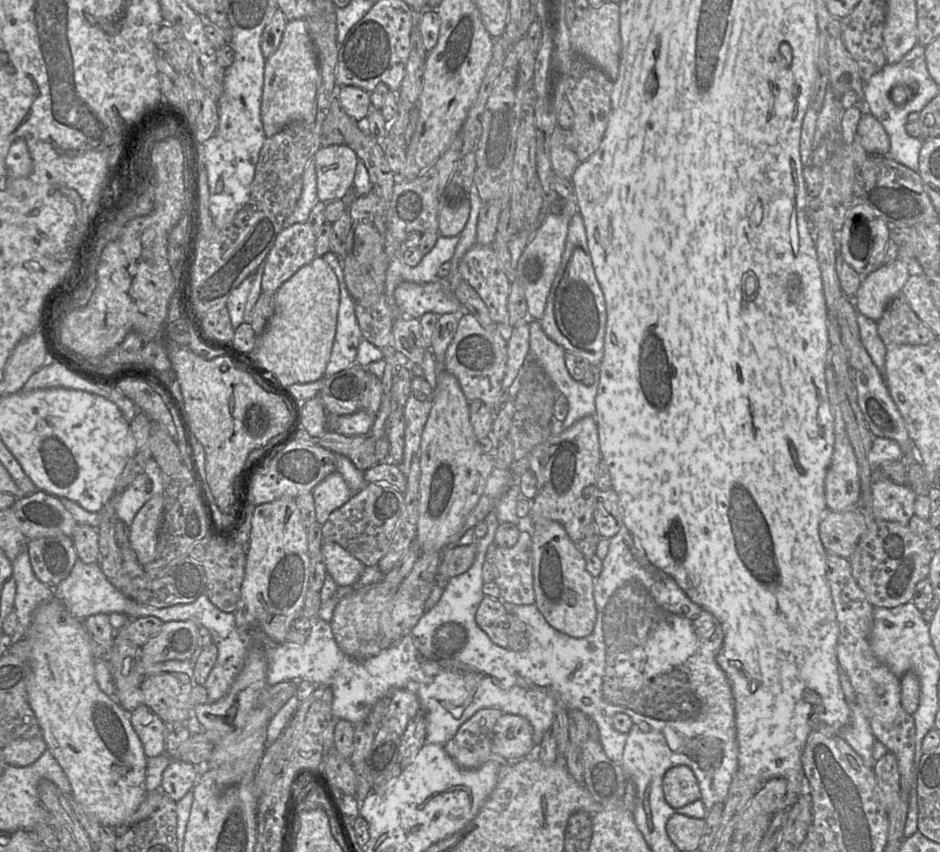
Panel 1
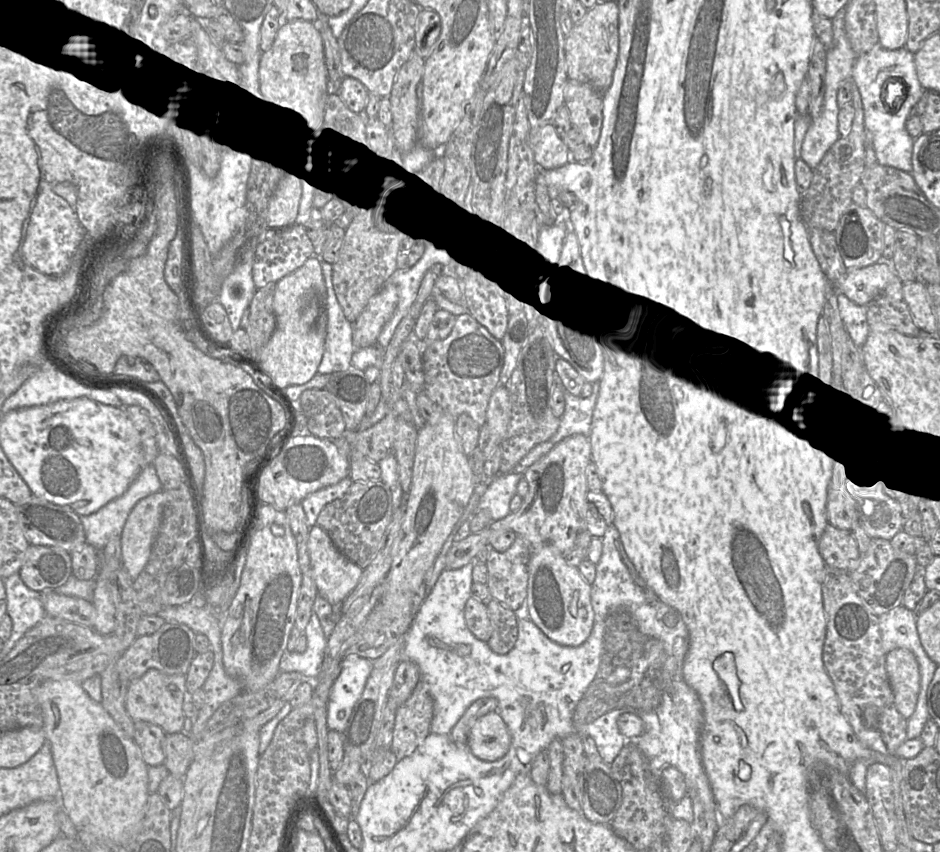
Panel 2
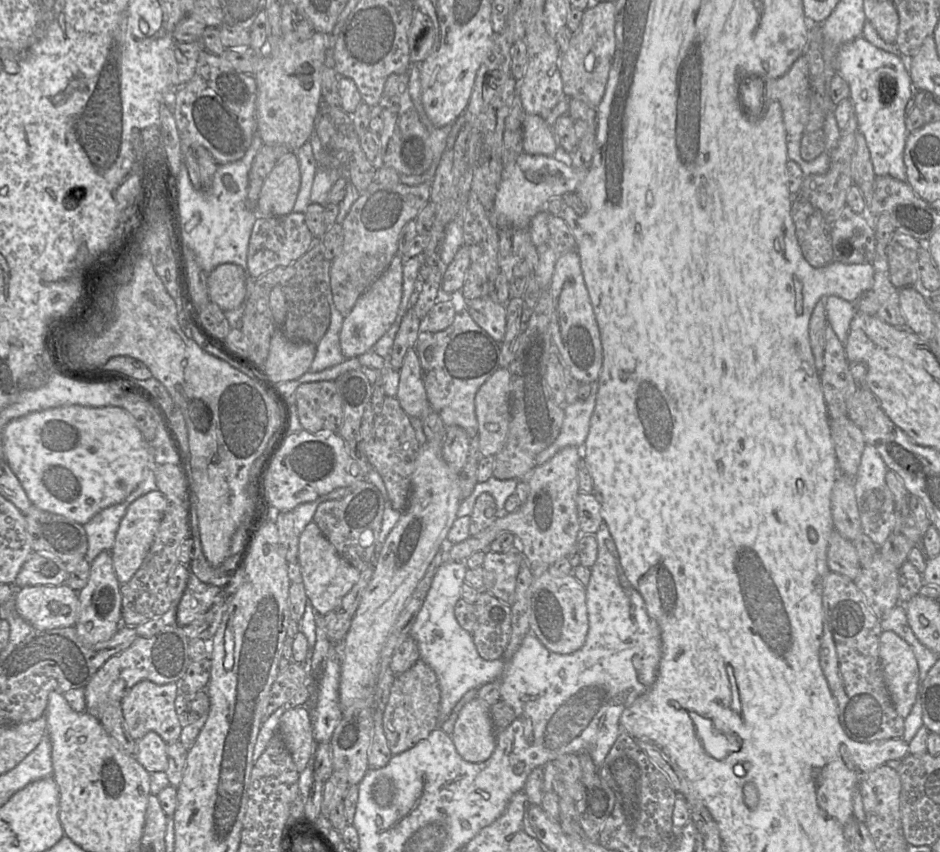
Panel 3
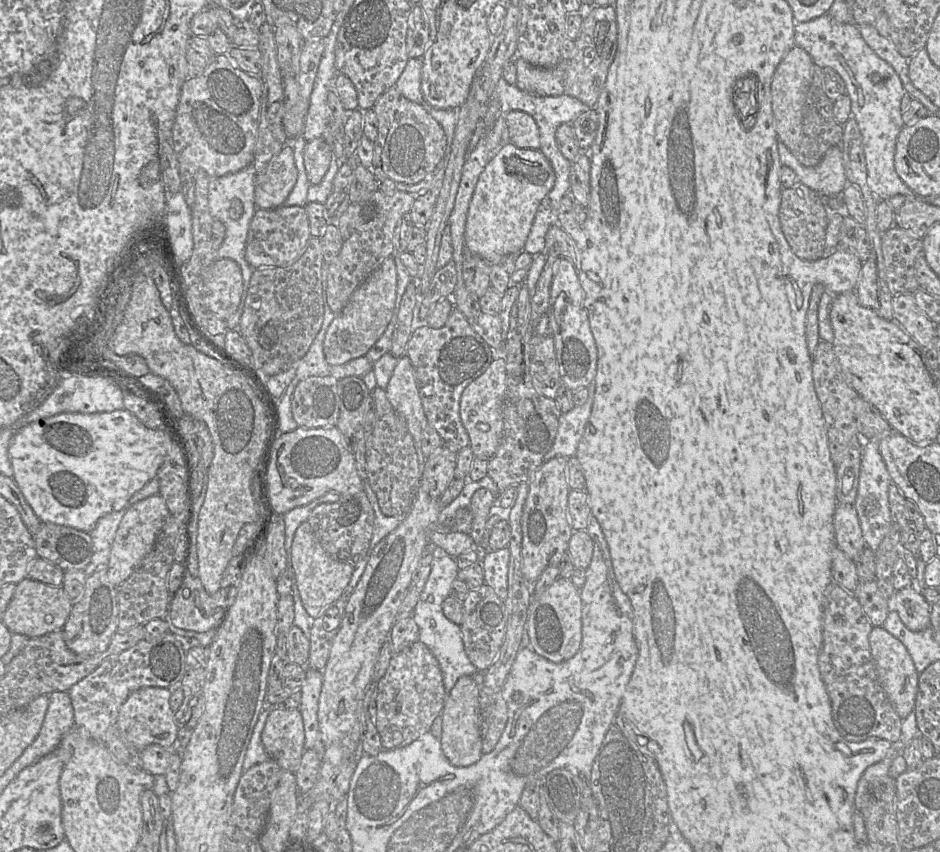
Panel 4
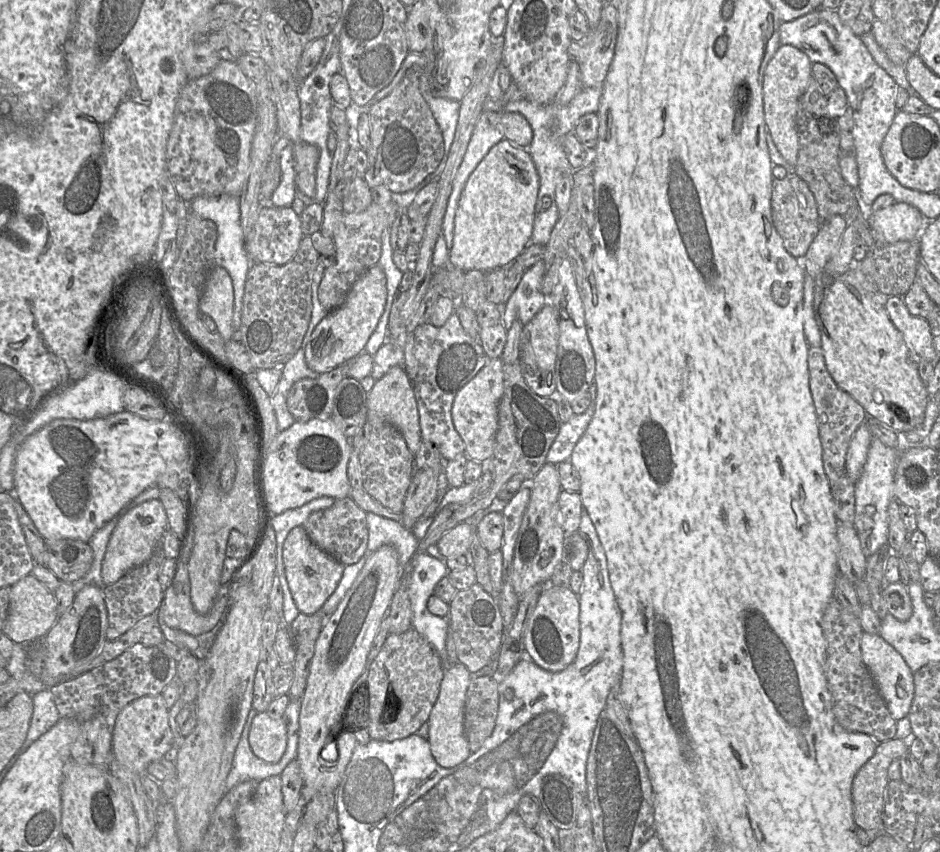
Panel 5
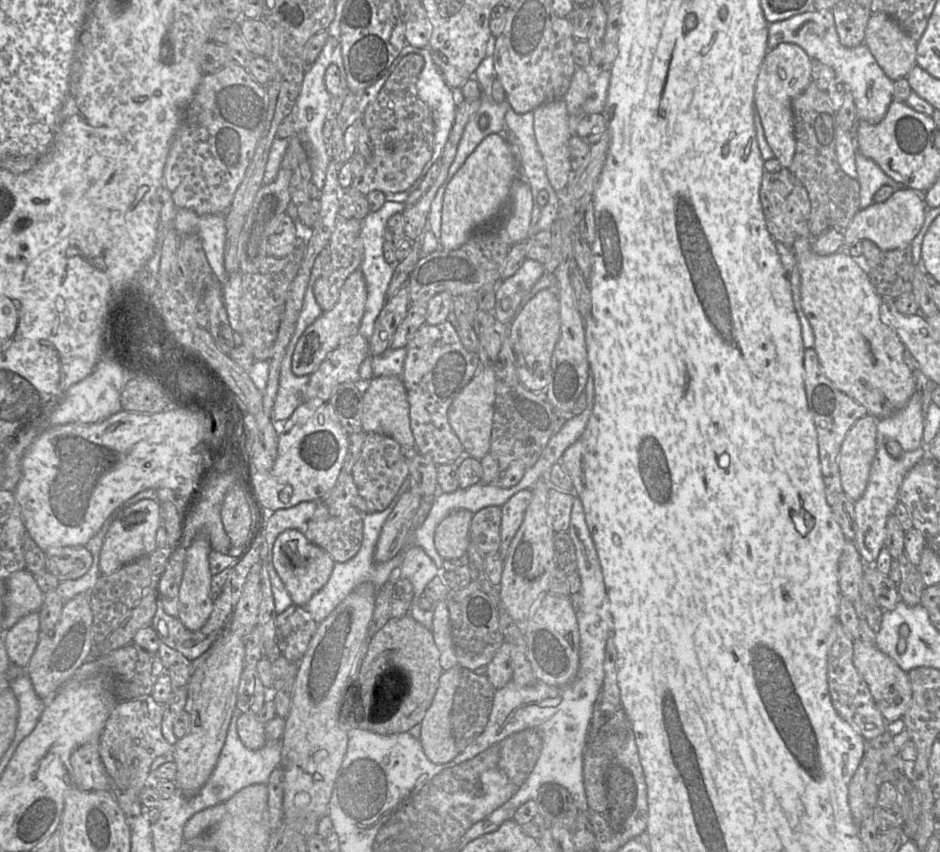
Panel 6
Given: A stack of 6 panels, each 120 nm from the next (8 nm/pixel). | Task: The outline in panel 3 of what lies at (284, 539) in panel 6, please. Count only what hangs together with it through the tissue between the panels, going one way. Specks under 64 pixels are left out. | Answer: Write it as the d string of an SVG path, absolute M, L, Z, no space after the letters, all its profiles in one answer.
M313 521L310 522L299 536L298 562L305 592L313 609L325 616L339 605L343 597L360 579L361 571L342 558L320 528Z

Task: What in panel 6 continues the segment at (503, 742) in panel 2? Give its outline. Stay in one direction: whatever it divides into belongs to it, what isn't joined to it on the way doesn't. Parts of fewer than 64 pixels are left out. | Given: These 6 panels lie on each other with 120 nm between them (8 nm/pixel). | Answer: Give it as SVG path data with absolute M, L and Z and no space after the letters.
M459 665L443 671L432 704L420 723L419 740L424 753L434 764L448 763L459 754L452 735L451 711L461 671Z

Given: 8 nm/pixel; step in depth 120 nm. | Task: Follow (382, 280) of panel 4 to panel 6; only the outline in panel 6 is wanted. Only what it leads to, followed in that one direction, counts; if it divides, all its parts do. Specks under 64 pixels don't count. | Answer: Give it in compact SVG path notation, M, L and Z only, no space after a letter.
M360 270L353 272L345 281L340 290L339 300L335 306L317 318L296 343L292 355L292 372L297 376L311 375L315 372L326 356L344 343L350 337L359 333L361 320L367 300L367 286L363 273Z

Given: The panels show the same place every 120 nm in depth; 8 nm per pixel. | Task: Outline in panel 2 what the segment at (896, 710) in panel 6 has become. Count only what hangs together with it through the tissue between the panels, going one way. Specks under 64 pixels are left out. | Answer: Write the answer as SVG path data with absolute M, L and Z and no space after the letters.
M896 648L886 654L886 670L899 713L909 719L916 708L920 691L920 669L915 655Z

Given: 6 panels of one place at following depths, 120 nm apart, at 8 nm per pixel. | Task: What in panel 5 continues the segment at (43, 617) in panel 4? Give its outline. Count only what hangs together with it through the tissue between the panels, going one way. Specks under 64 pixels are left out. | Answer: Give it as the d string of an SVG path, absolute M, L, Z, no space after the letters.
M28 574L10 588L8 615L2 631L14 643L31 642L45 637L58 620L54 592L49 591L33 575Z

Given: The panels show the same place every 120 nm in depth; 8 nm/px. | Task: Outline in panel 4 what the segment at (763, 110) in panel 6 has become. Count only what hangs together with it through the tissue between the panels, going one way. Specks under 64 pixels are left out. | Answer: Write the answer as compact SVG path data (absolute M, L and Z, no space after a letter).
M794 46L779 63L771 84L771 104L777 137L792 152L797 152L802 142L803 109L812 82L813 63L812 57L803 48Z

